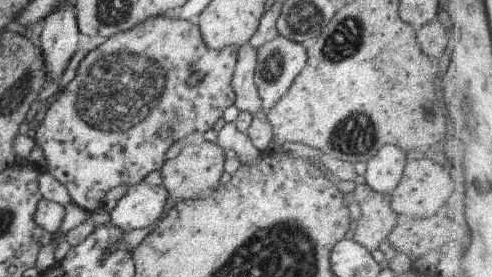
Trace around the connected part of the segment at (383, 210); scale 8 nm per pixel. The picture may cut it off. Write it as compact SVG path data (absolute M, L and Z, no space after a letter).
M366 184L356 185L356 189L352 191L352 200L358 203L360 208L360 217L351 227L353 237L356 243L360 243L368 252L373 252L378 249L379 243L385 241L390 235L392 229L396 227L396 223L400 220L398 215L390 210L390 195L384 193L374 193L372 189L368 189Z

